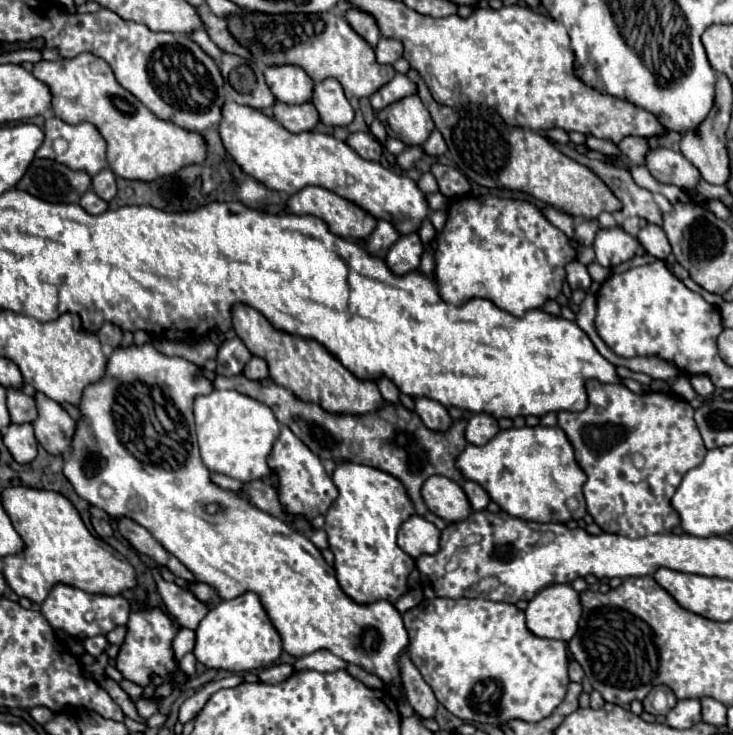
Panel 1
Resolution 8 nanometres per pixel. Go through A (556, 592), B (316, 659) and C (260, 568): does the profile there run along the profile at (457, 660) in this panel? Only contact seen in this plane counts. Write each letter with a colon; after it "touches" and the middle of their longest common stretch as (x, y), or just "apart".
A: touches (536, 634)
B: apart
C: touches (406, 632)

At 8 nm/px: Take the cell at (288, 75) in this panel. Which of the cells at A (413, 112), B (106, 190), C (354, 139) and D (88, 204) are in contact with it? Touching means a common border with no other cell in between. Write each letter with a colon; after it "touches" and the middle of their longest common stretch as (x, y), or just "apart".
A: apart
B: apart
C: apart
D: apart

